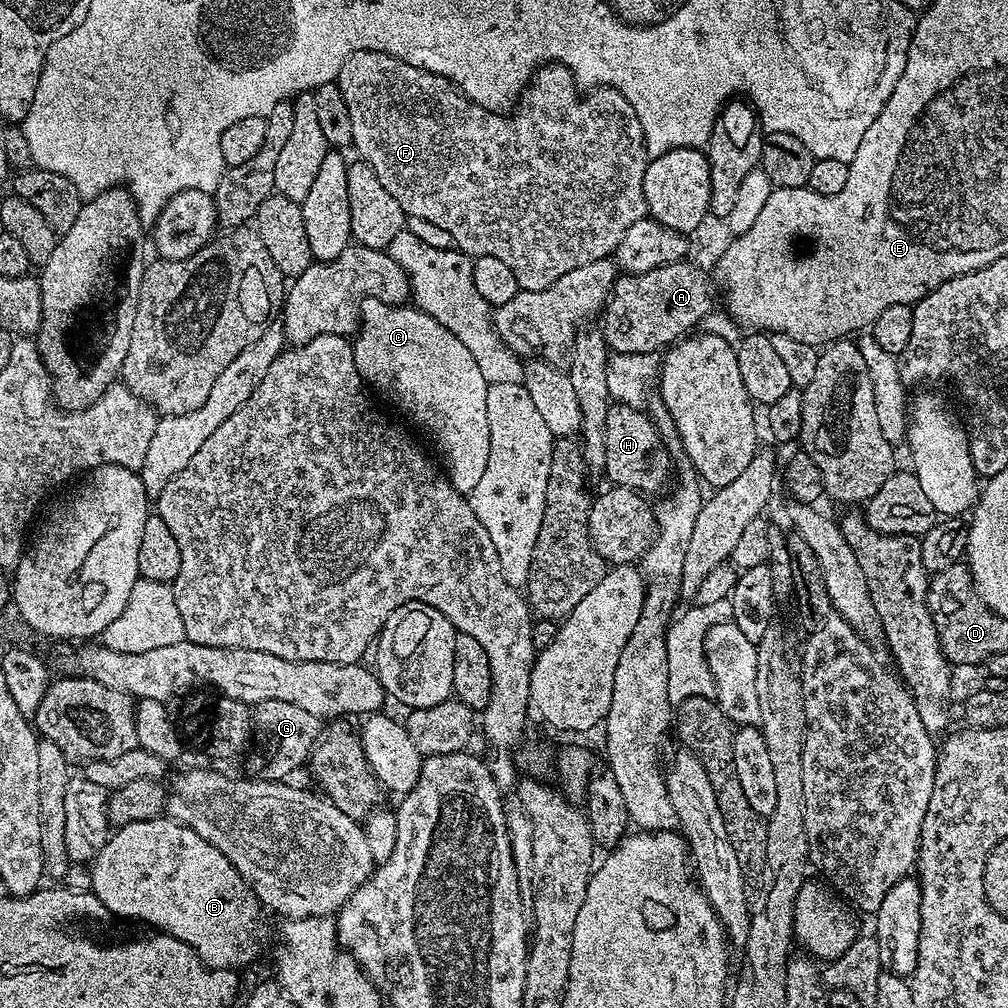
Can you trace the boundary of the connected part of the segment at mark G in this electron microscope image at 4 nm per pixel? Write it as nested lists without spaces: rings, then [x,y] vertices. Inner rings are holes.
[[[262,702],[254,708],[254,744],[260,747],[260,752],[256,752],[249,758],[248,764],[253,768],[255,775],[262,780],[287,781],[291,772],[296,772],[300,767],[309,763],[312,755],[312,748],[322,731],[321,717],[314,714],[306,714],[299,706],[294,706],[290,702]]]

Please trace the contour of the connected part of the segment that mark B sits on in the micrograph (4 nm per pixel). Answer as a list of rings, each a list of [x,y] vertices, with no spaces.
[[[171,818],[143,820],[142,822],[130,822],[126,826],[115,829],[106,842],[106,846],[102,846],[102,850],[96,855],[95,860],[91,861],[90,868],[92,868],[90,890],[100,899],[102,906],[106,906],[106,910],[113,917],[125,916],[128,920],[145,920],[148,923],[145,925],[166,932],[169,936],[189,944],[198,954],[200,961],[210,968],[236,970],[239,969],[239,964],[248,964],[255,958],[256,951],[260,948],[259,942],[256,941],[260,936],[260,912],[262,913],[260,901],[256,899],[256,895],[252,893],[252,887],[244,881],[242,874],[238,874],[238,870],[234,870],[230,858],[226,858],[226,854],[222,854],[222,850],[214,850],[214,846],[210,846],[210,842],[206,842],[206,838],[194,834],[194,830],[190,830],[184,824],[179,824],[177,820]]]

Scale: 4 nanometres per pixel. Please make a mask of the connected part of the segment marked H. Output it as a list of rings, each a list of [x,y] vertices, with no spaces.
[[[616,402],[609,407],[605,422],[605,448],[606,458],[603,475],[608,475],[607,483],[618,488],[633,488],[635,492],[649,494],[656,492],[668,480],[669,472],[673,469],[673,461],[670,459],[670,453],[664,447],[664,441],[660,438],[660,433],[647,411],[639,408],[628,408],[622,403]]]

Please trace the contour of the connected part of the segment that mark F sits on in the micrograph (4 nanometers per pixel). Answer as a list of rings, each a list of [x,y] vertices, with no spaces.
[[[374,50],[352,52],[350,58],[342,62],[342,70],[336,75],[334,83],[342,90],[342,98],[346,98],[346,107],[350,110],[350,126],[354,126],[351,147],[356,148],[355,155],[366,161],[374,174],[378,174],[382,186],[386,186],[386,190],[394,194],[398,206],[402,206],[405,217],[426,218],[428,222],[434,222],[434,226],[441,227],[446,230],[446,234],[450,234],[450,238],[454,238],[456,248],[467,256],[489,256],[506,262],[506,266],[514,270],[517,285],[525,292],[546,290],[546,286],[558,282],[562,274],[570,274],[570,270],[578,270],[578,266],[609,259],[618,242],[622,242],[622,234],[626,234],[634,222],[648,216],[646,194],[642,194],[642,178],[650,159],[648,146],[644,142],[642,122],[638,122],[638,114],[634,114],[634,106],[630,106],[630,102],[626,102],[626,98],[616,88],[597,86],[585,91],[585,96],[580,96],[581,89],[575,78],[563,67],[552,66],[541,71],[525,87],[523,96],[510,114],[491,112],[469,100],[444,76],[410,66],[410,62],[402,62],[390,54]]]

